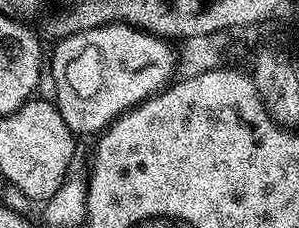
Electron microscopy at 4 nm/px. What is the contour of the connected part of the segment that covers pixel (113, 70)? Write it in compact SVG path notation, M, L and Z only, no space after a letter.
M109 22L106 26L94 26L92 30L78 30L68 38L54 43L55 51L49 54L49 70L55 81L55 107L61 112L61 120L76 136L95 134L107 130L120 115L147 101L152 94L159 93L172 81L171 72L177 61L176 51L171 51L170 41L157 38L146 30L138 30L125 22Z

